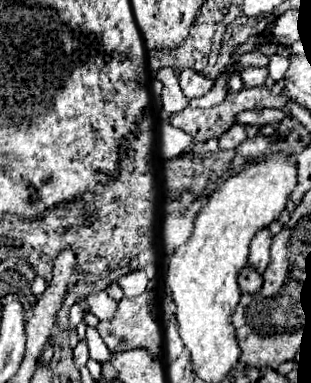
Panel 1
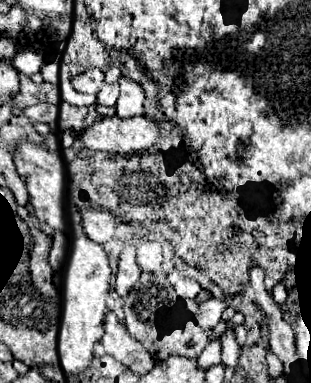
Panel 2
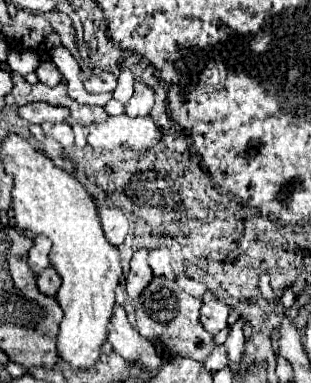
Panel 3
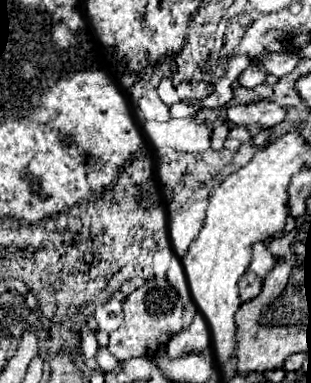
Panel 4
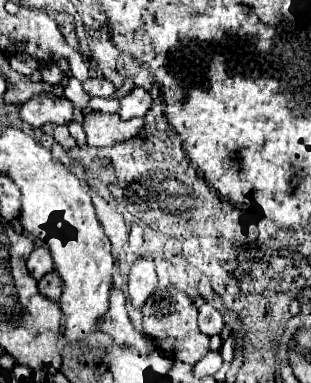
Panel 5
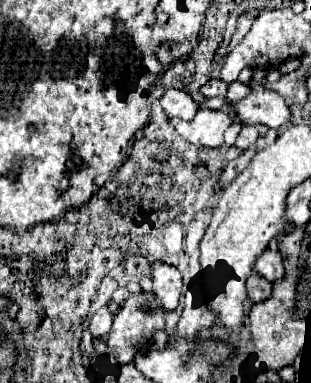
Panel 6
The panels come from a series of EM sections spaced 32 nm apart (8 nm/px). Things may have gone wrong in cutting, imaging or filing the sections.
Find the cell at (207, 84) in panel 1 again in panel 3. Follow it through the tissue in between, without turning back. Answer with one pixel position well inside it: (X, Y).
(105, 83)

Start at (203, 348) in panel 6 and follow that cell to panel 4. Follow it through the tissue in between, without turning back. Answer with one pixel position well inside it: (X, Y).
(188, 370)

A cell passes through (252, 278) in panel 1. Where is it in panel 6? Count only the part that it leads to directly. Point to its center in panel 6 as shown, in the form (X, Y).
(258, 288)

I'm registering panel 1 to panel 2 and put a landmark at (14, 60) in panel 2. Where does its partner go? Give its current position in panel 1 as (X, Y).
(291, 62)

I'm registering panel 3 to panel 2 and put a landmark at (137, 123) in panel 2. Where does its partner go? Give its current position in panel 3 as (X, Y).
(148, 123)

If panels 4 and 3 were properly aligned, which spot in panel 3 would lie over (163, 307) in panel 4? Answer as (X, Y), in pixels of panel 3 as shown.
(158, 310)

